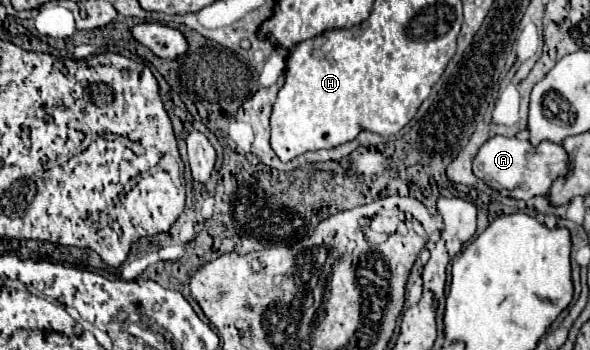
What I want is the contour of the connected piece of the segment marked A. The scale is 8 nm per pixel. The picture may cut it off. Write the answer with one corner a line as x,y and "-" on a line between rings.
494,136
490,138
474,158
474,174
484,180
492,190
516,200
530,200
534,196
546,196
552,182
568,174
568,156
560,144
542,142
532,146
528,140

